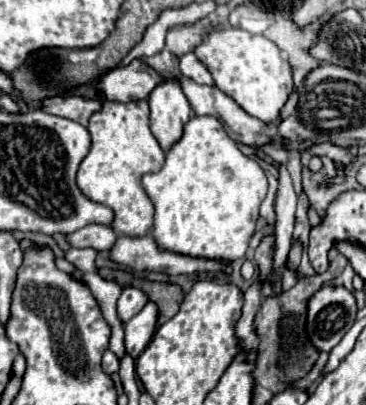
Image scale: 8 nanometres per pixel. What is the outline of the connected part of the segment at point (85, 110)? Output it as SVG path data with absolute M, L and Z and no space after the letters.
M76 95L70 97L46 97L46 101L42 101L42 111L58 115L58 117L66 117L72 121L78 121L80 125L88 123L88 117L100 109L100 101L88 101Z

